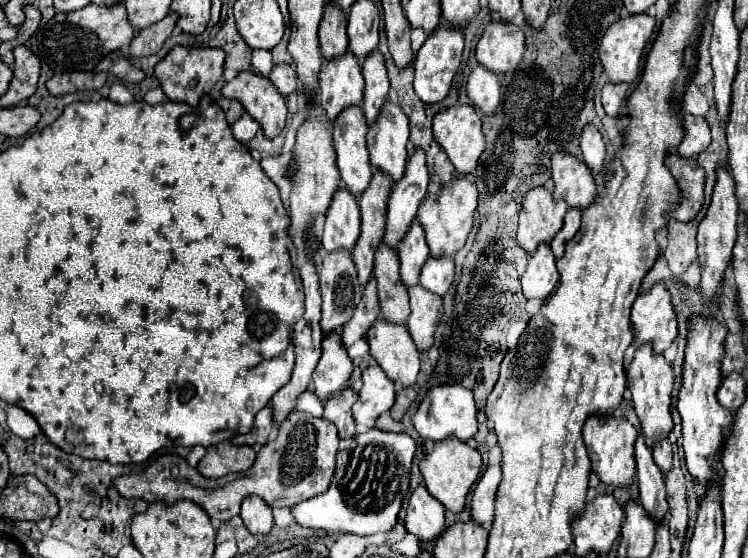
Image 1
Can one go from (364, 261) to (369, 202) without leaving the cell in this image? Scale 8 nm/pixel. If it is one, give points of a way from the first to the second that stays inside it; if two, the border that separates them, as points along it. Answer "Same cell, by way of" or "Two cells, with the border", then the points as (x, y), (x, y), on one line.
Same cell, by way of (362, 261), (362, 248)

